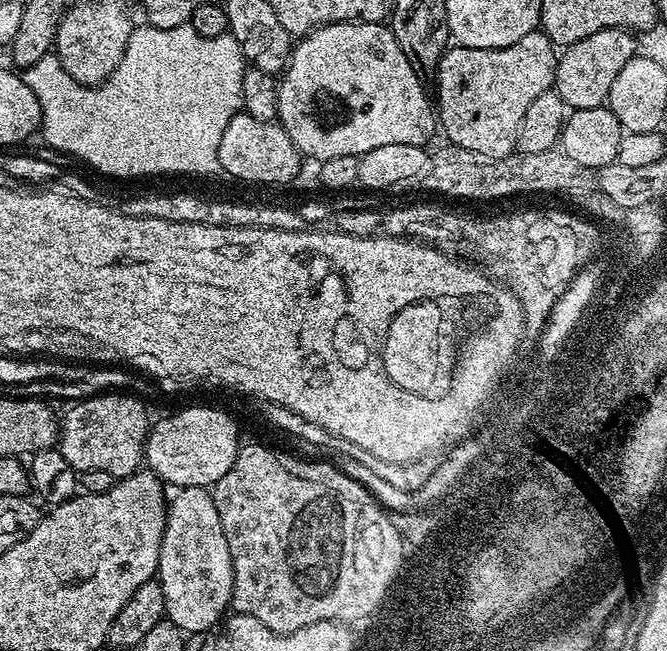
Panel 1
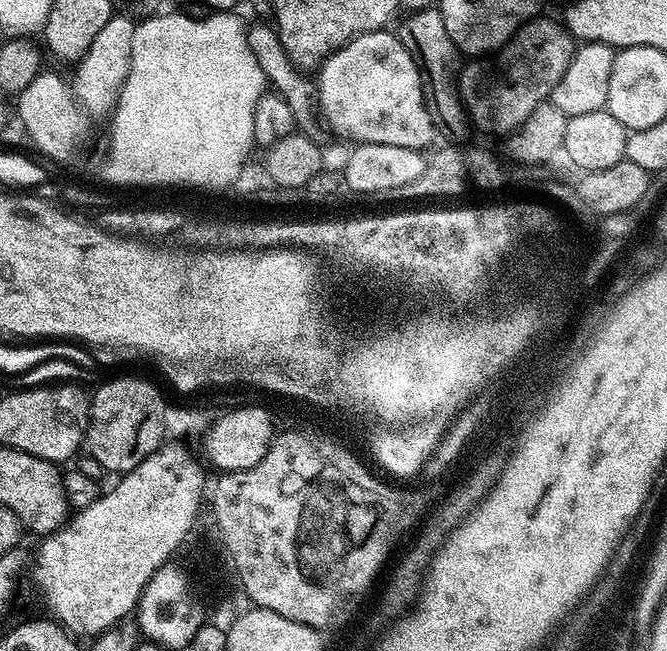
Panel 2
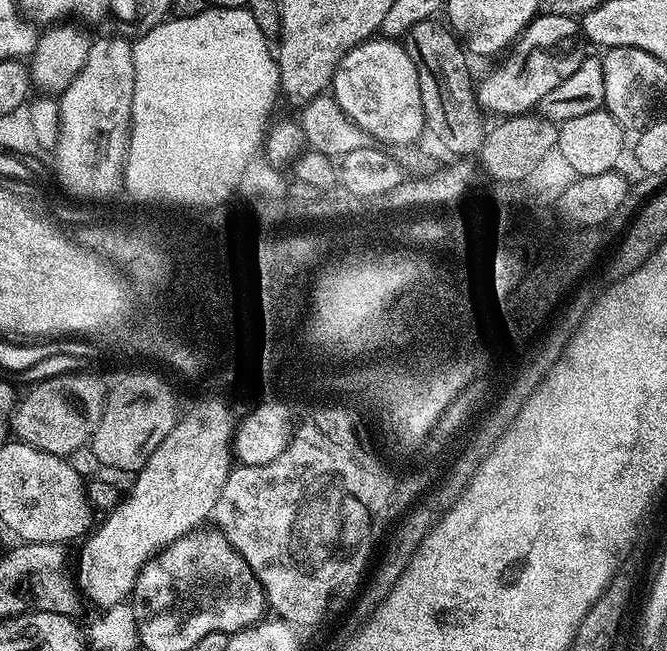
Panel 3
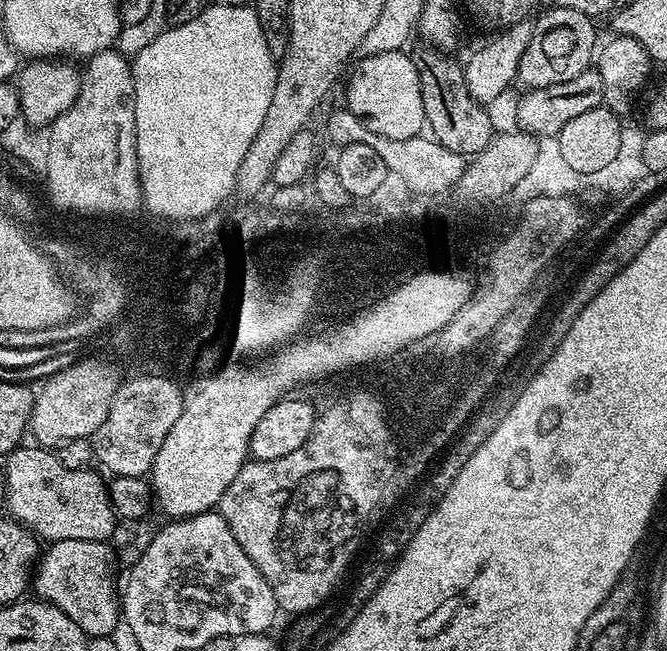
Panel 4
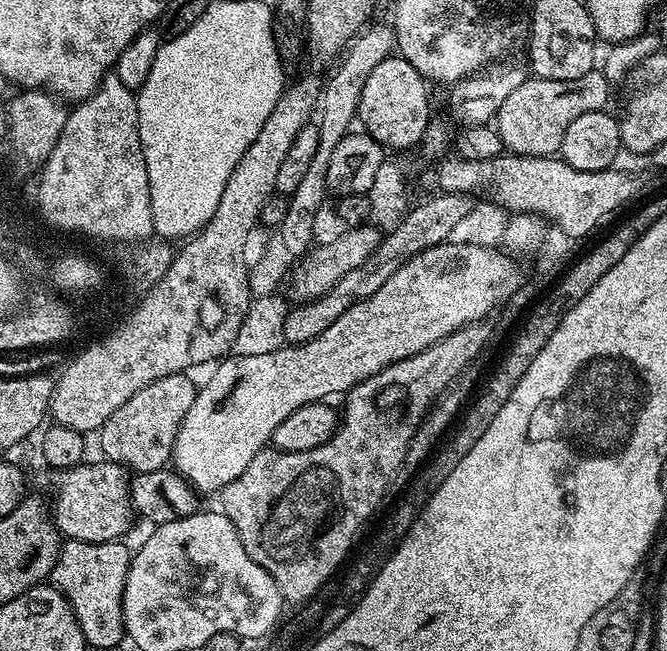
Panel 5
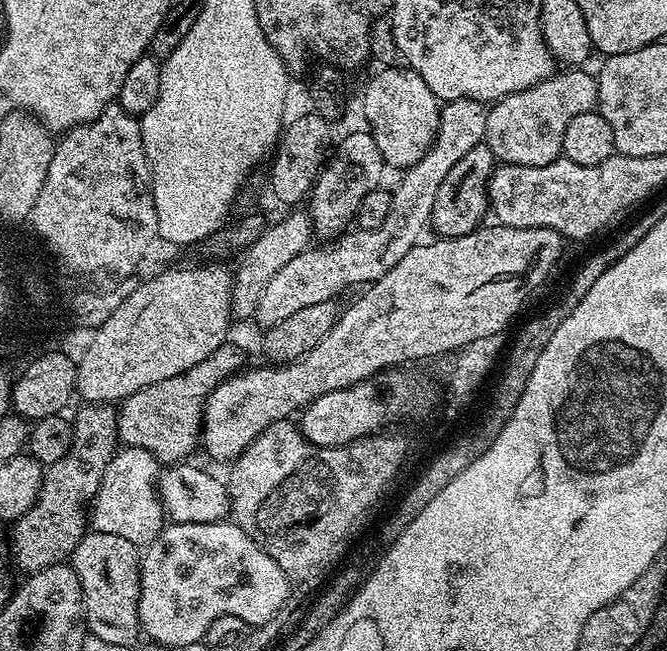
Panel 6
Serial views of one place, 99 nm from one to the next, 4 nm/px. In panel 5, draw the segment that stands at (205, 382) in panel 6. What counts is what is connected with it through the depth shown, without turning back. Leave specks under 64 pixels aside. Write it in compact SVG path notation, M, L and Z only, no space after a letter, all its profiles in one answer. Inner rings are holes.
M184 374L158 378L150 386L142 386L134 398L126 398L98 429L103 459L113 460L136 474L163 469L171 461L176 435L198 391L188 378Z

